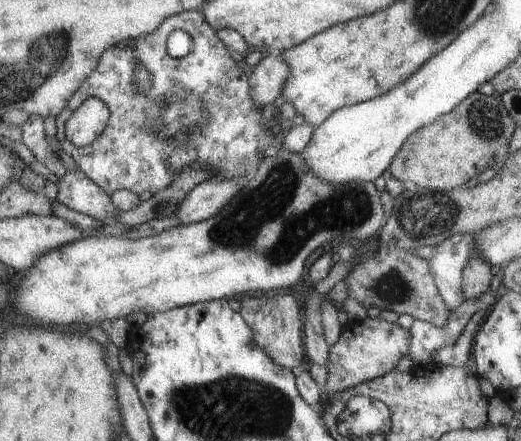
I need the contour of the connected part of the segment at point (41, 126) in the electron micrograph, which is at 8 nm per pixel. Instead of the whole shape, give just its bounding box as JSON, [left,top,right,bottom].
[23,114,68,179]

